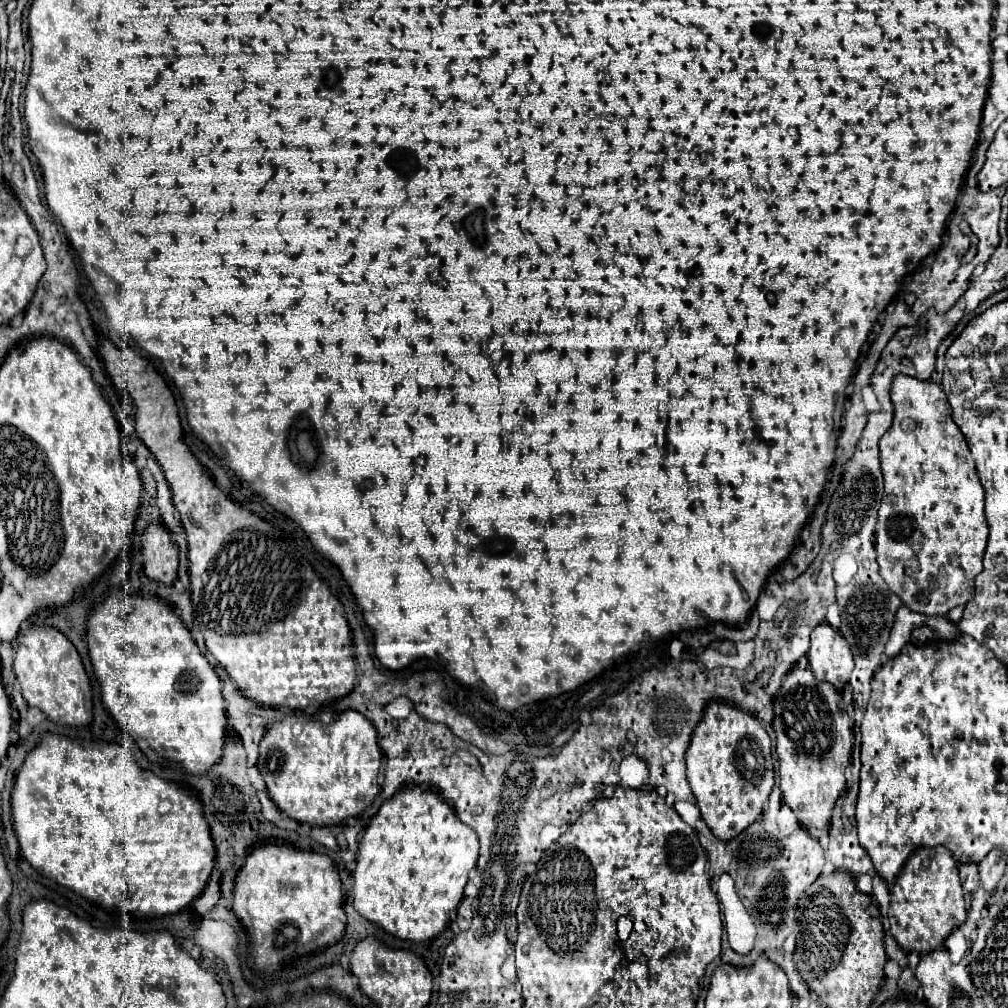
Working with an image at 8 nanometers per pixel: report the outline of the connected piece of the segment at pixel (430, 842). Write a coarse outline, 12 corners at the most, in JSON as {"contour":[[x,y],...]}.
{"contour":[[435,791],[365,829],[353,905],[403,941],[451,923],[479,839]]}

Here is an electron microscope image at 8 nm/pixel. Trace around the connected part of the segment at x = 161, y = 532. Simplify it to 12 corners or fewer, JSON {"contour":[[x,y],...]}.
{"contour":[[163,525],[143,533],[143,571],[173,585],[179,549]]}

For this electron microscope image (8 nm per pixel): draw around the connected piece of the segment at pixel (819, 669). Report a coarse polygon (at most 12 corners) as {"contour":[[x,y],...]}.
{"contour":[[833,627],[813,629],[807,659],[813,675],[849,683],[853,655]]}

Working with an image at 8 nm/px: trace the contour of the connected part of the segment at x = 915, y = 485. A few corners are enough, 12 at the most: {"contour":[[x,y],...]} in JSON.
{"contour":[[897,375],[885,583],[947,615],[983,571],[983,487],[939,383]]}

